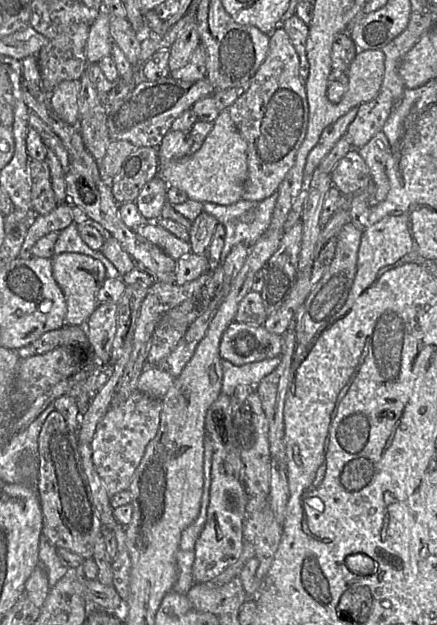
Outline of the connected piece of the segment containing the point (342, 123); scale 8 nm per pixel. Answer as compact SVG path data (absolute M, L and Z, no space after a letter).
M358 107L352 108L348 113L323 130L317 145L309 153L304 168L305 186L307 186L308 191L309 179L313 172L318 169L321 162L341 137L347 134L347 129L355 119L357 112Z

